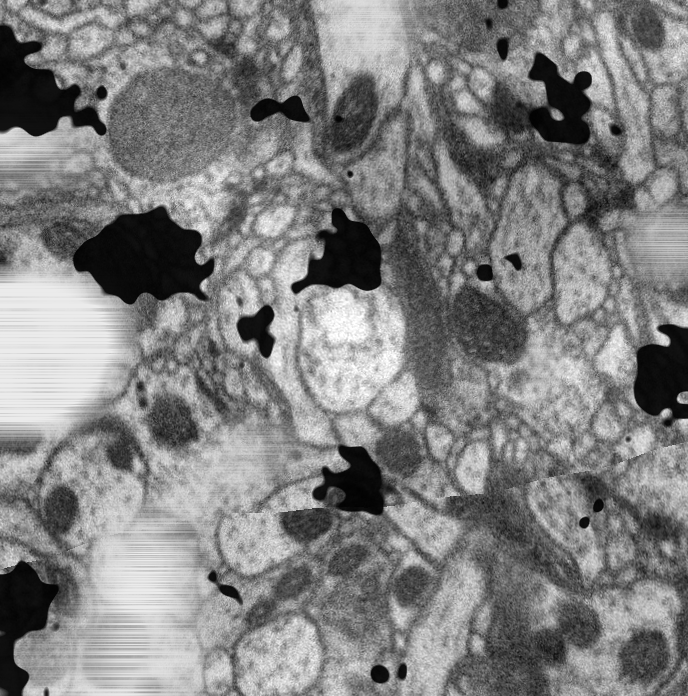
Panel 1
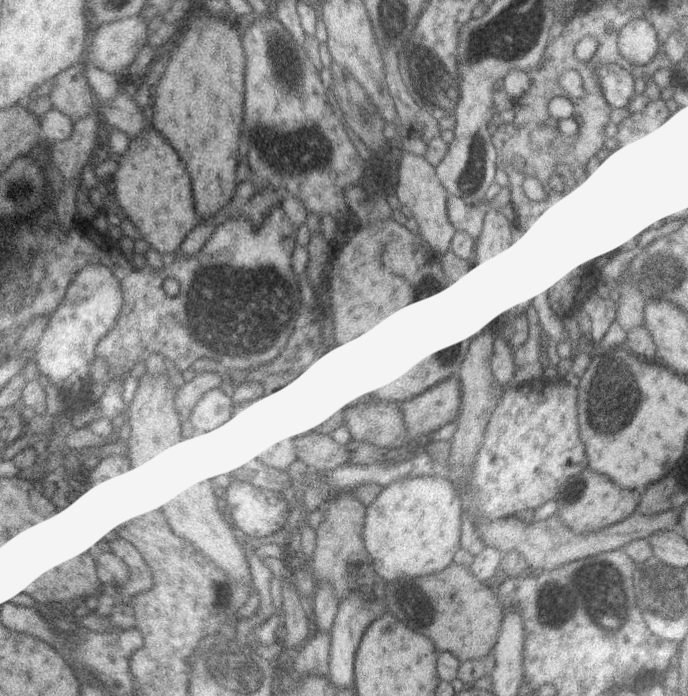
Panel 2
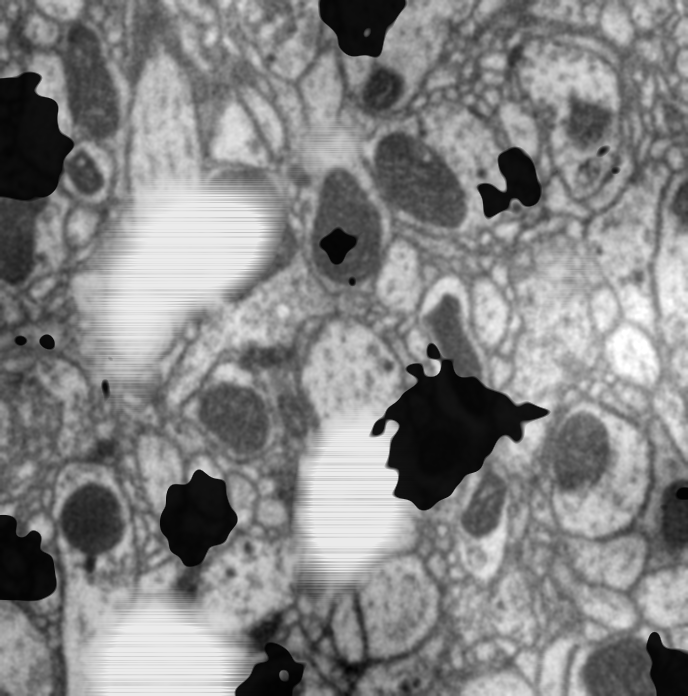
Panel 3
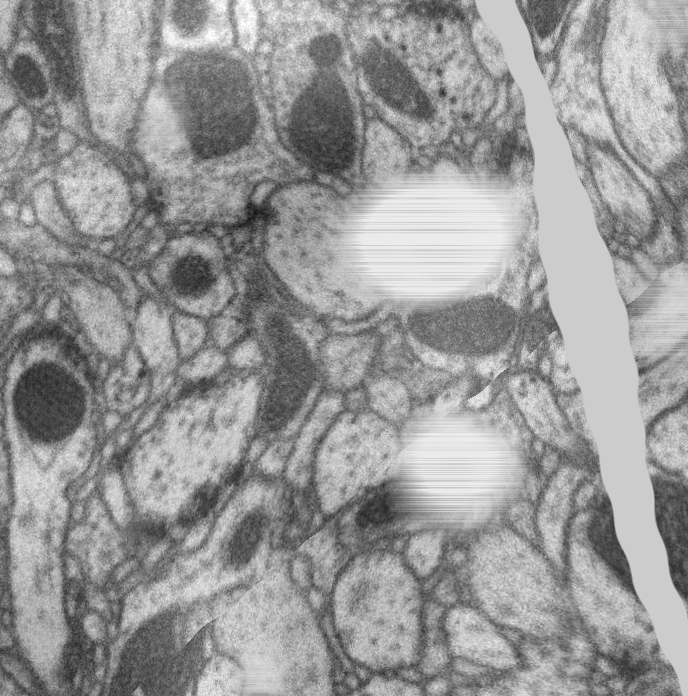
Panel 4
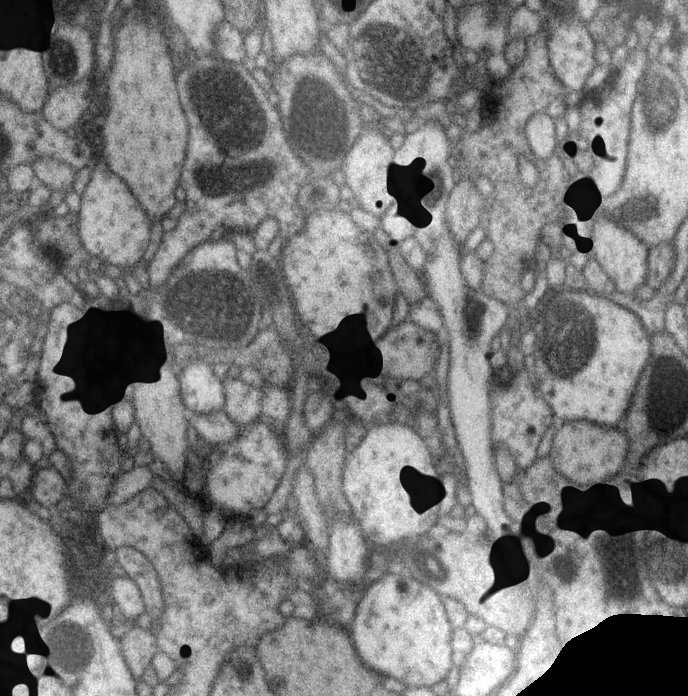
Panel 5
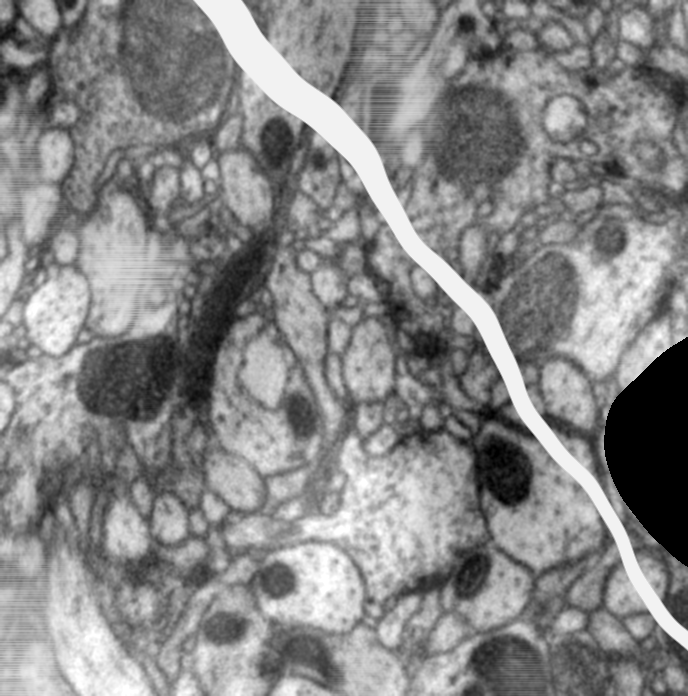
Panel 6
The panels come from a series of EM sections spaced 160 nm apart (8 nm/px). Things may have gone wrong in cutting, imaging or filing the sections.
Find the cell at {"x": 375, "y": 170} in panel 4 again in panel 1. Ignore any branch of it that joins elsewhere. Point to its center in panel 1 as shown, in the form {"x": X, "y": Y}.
{"x": 302, "y": 267}

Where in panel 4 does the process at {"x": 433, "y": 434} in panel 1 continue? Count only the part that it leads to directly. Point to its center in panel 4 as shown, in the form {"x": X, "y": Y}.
{"x": 191, "y": 334}

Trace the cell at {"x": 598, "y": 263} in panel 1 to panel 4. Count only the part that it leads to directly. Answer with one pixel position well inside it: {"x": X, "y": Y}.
{"x": 87, "y": 185}

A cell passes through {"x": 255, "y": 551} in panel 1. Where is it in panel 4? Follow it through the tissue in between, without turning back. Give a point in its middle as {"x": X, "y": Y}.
{"x": 357, "y": 455}

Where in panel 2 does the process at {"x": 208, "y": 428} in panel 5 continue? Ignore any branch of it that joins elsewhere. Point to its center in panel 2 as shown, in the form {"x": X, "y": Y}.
{"x": 253, "y": 473}

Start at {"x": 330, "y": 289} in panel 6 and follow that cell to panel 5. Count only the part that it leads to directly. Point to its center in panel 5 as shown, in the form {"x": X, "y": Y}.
{"x": 397, "y": 224}

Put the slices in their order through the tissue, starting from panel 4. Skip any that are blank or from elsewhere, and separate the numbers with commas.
4, 3, 5, 2, 6, 1

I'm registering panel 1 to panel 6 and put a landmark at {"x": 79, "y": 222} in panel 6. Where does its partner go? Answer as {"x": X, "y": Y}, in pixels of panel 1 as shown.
{"x": 577, "y": 166}

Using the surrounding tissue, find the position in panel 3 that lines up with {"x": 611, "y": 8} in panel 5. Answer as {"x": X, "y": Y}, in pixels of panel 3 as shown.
{"x": 644, "y": 135}

